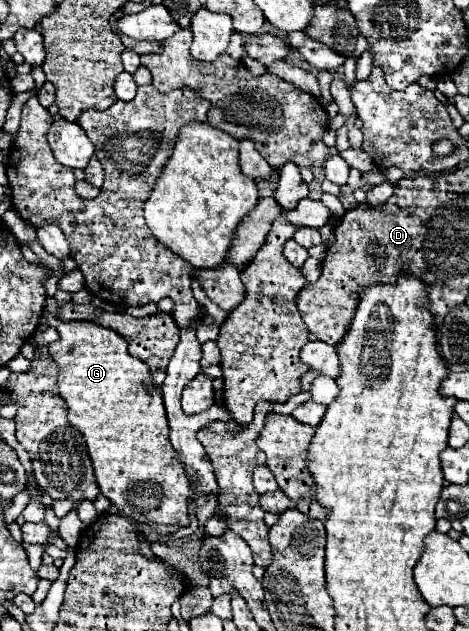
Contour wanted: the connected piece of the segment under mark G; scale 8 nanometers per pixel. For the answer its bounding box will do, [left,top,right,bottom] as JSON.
[48,318,190,530]

